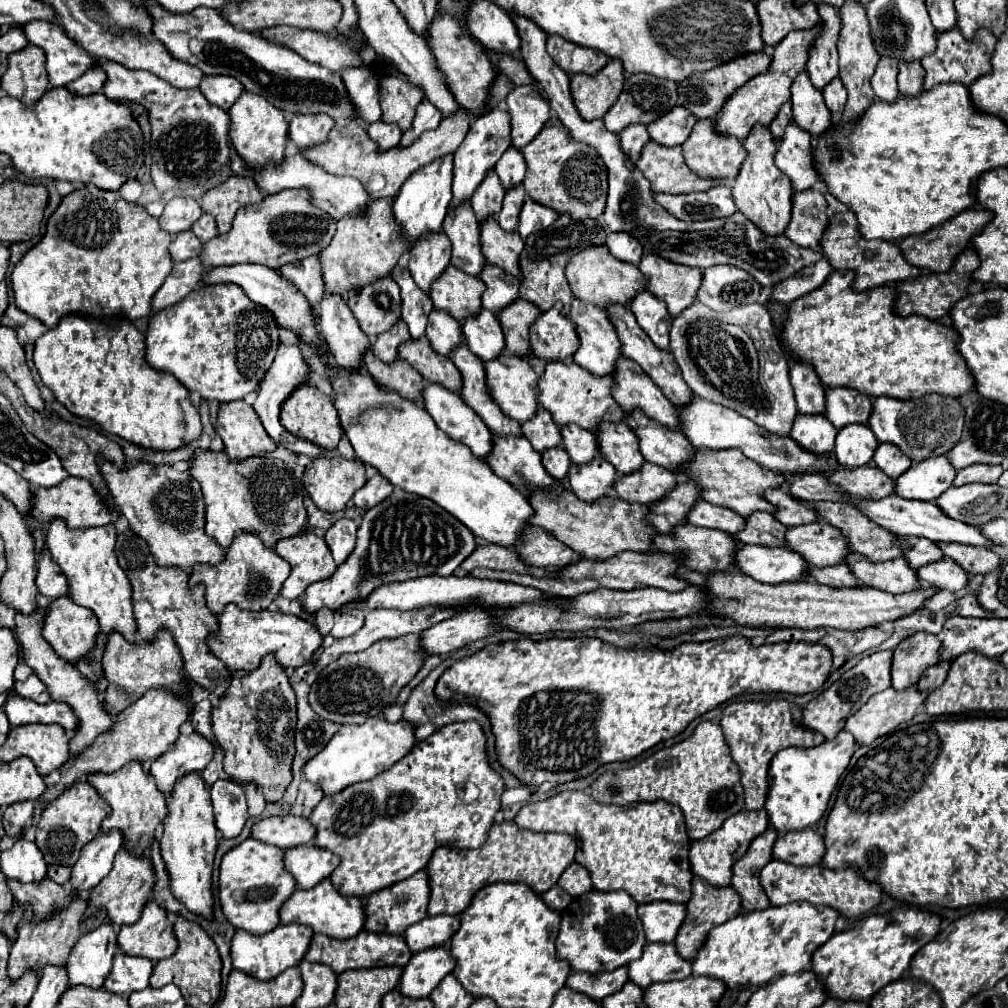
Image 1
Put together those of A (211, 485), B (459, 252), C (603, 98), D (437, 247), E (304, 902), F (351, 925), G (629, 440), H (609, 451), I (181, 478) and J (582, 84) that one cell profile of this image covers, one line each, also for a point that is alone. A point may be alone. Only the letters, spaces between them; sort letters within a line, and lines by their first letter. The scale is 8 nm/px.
A
B
C J
D
E F
G H
I

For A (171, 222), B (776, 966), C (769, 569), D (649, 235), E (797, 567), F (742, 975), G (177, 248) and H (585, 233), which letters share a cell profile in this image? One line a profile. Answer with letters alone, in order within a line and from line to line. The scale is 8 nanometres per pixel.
A
B F
C E
D
G
H

